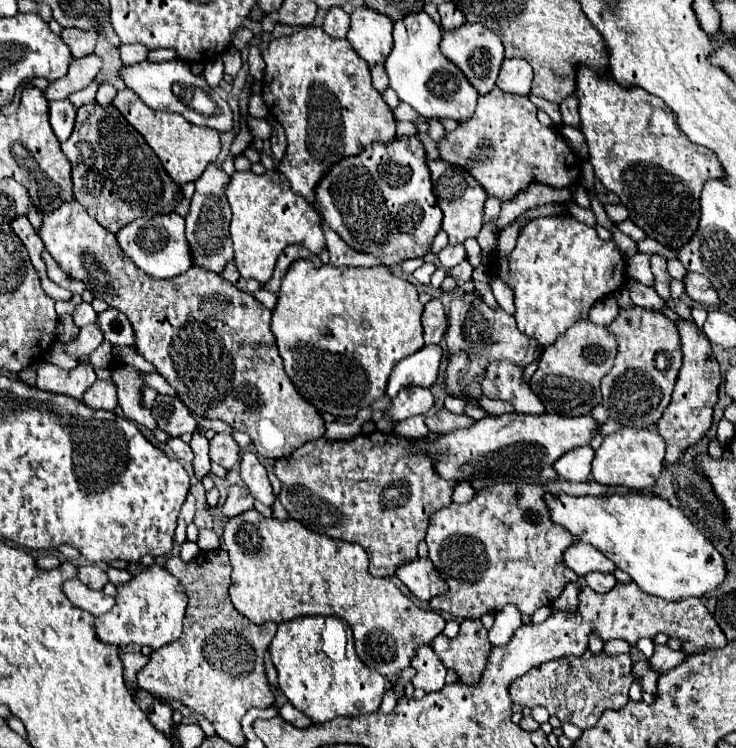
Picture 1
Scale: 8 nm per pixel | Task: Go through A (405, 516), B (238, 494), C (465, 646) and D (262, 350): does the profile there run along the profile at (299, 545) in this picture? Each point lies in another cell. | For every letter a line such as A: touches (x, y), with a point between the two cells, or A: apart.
A: touches (344, 541)
B: touches (241, 513)
C: touches (435, 637)
D: apart

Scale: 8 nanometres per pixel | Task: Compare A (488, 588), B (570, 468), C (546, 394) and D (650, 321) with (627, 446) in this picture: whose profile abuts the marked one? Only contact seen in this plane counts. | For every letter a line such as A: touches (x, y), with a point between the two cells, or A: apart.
A: touches (613, 486)
B: touches (591, 464)
C: apart
D: touches (637, 428)

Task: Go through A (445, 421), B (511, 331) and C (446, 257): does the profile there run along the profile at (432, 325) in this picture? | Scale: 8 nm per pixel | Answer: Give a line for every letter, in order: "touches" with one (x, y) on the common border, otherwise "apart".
A: apart
B: touches (446, 328)
C: apart

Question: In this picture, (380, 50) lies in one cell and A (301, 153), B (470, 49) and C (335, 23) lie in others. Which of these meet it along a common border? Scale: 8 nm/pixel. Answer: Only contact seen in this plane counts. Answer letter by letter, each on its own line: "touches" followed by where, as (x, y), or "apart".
A: touches (356, 51)
B: apart
C: touches (349, 26)

